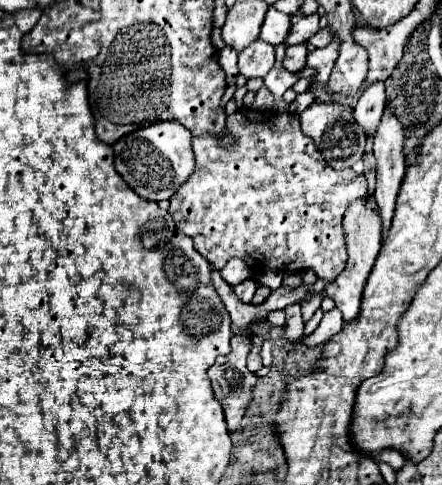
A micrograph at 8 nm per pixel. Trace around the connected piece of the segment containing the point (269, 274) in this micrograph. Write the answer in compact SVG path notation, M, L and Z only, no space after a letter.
M264 271L264 273L260 275L258 283L260 283L260 285L266 285L266 287L270 287L270 289L274 291L274 289L278 289L278 287L282 285L282 275L276 273L276 271Z

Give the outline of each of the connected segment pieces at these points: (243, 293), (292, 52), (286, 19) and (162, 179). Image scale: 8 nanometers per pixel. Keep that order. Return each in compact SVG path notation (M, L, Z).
M246 279L244 283L240 283L240 285L234 287L234 293L236 293L244 303L250 303L252 297L254 297L254 293L256 293L256 289L258 289L258 283L256 283L254 279Z
M306 43L300 45L290 45L286 47L286 57L284 57L284 67L292 73L298 73L304 69L306 65L306 57L308 57L308 49Z
M270 7L260 31L260 39L264 39L270 45L282 45L288 31L290 31L290 15L284 15L274 7Z
M174 121L152 123L148 127L142 127L122 137L118 143L112 145L112 149L116 171L140 197L148 201L170 199L194 171L192 135L180 123Z

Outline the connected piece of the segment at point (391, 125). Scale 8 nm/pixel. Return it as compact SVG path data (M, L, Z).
M386 105L382 121L378 125L378 131L374 135L374 157L376 157L376 169L378 169L378 183L376 183L376 191L374 197L378 201L380 207L380 215L382 215L382 223L384 223L384 235L388 233L392 215L394 215L394 207L396 207L396 197L400 191L400 183L406 171L406 155L404 155L404 125L396 119L396 115L392 113L392 107Z

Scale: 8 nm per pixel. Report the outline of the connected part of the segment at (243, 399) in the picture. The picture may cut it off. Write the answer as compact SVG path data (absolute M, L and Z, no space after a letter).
M234 335L232 337L232 351L226 357L218 357L214 361L214 365L208 369L208 377L212 381L214 395L224 407L224 415L226 415L226 423L228 423L230 431L238 429L238 425L242 421L242 415L246 413L246 407L248 407L248 403L252 399L254 385L258 381L258 375L248 371L248 367L246 367L246 357L248 357L250 345L252 345L250 335Z

